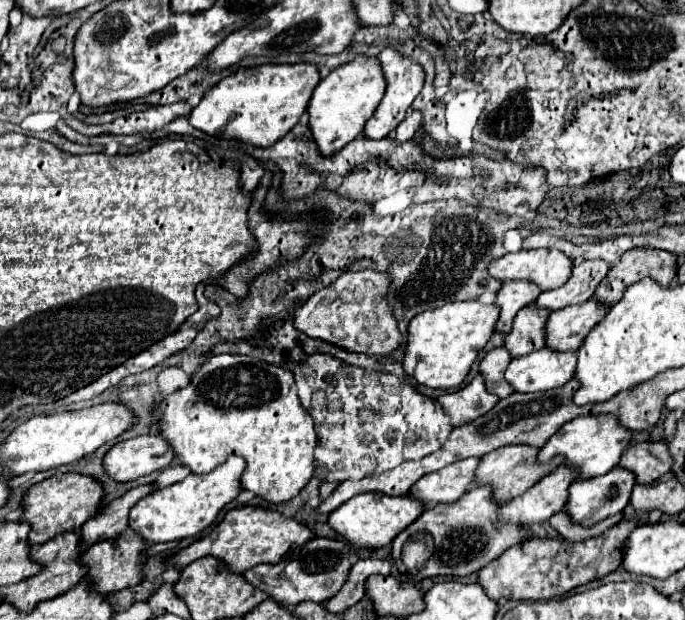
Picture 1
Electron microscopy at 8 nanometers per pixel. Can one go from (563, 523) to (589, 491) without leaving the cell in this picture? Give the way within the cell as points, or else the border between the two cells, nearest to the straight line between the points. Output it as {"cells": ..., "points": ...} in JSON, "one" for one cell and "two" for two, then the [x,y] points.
{"cells":"two","points":[[564,511],[570,514],[575,522],[585,526],[595,525],[609,516],[614,516],[617,512],[624,511]]}

